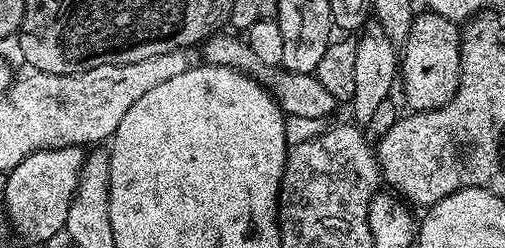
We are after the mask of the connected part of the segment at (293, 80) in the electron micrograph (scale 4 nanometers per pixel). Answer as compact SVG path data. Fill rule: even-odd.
M212 33L203 40L201 44L201 59L204 64L213 67L228 67L234 71L241 71L245 75L251 76L252 79L258 79L264 87L270 91L276 103L282 108L284 116L295 117L311 117L326 120L327 115L331 115L337 108L337 100L333 97L333 93L325 90L325 85L321 85L321 81L317 81L314 73L306 71L296 71L288 69L283 71L282 66L266 67L261 65L261 61L257 61L257 57L253 54L253 49L249 49L249 45L238 34L219 35L220 33Z

